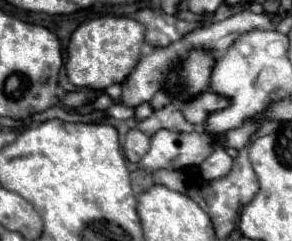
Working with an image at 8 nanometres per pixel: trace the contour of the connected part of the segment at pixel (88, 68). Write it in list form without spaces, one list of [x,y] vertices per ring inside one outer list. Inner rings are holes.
[[[99,16],[83,22],[73,34],[67,48],[67,76],[77,88],[105,90],[111,84],[121,84],[139,62],[145,42],[145,26],[125,16]]]

